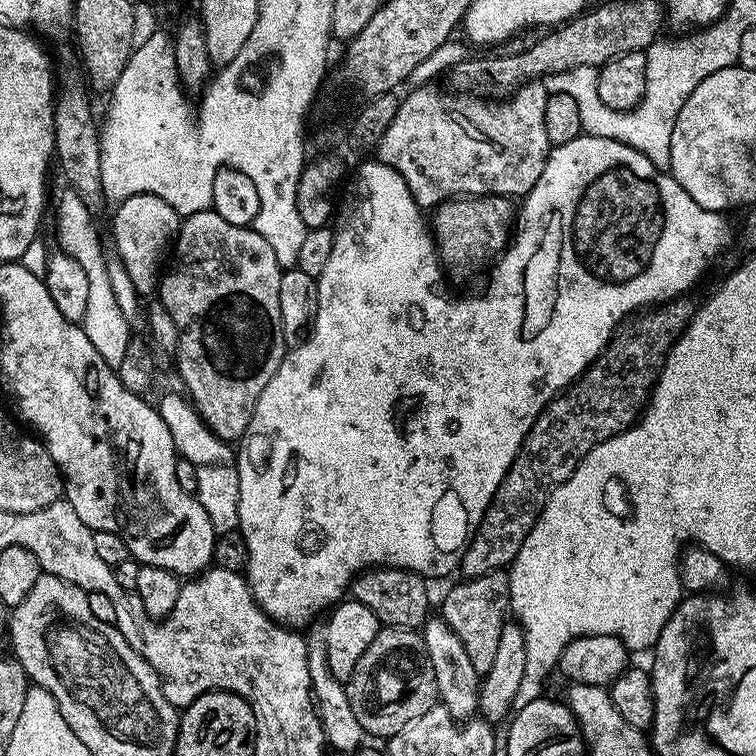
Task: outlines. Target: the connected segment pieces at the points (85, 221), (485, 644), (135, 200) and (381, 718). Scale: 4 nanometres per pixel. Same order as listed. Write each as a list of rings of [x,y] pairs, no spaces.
[[[74,191],[66,192],[60,200],[60,218],[56,222],[56,236],[60,239],[59,247],[76,259],[82,266],[82,270],[86,270],[86,279],[90,282],[90,299],[86,301],[86,314],[82,327],[90,342],[94,342],[94,350],[102,354],[107,364],[117,366],[126,357],[130,329],[111,290],[105,264],[106,256],[100,253],[100,248],[96,245],[96,228],[92,225],[93,213]]]
[[[507,571],[487,572],[484,576],[470,576],[461,579],[461,584],[456,584],[444,596],[444,605],[438,608],[439,615],[444,621],[462,638],[462,646],[466,646],[466,654],[470,654],[470,662],[474,662],[474,670],[481,674],[487,674],[490,666],[494,666],[494,657],[498,651],[498,637],[502,635],[502,626],[506,623],[504,611],[508,612],[510,601],[508,599],[508,581],[510,579]]]
[[[145,192],[119,201],[115,208],[116,217],[112,220],[112,240],[116,243],[115,255],[124,263],[131,281],[140,294],[155,293],[162,279],[162,269],[176,243],[176,235],[180,233],[182,218],[176,213],[174,206],[170,206],[170,202],[162,202],[162,198]]]
[[[381,627],[374,642],[366,646],[366,654],[358,658],[358,666],[354,666],[346,687],[354,718],[358,718],[369,737],[398,734],[438,703],[434,666],[430,666],[424,637],[410,628]]]

